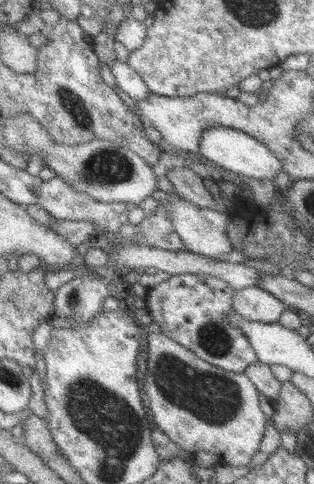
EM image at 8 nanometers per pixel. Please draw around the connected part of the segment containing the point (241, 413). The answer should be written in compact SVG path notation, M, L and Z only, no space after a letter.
M144 333L147 366L142 395L149 398L148 420L183 451L210 452L229 467L244 467L258 452L267 418L259 409L258 390L243 374L211 366L163 333Z

